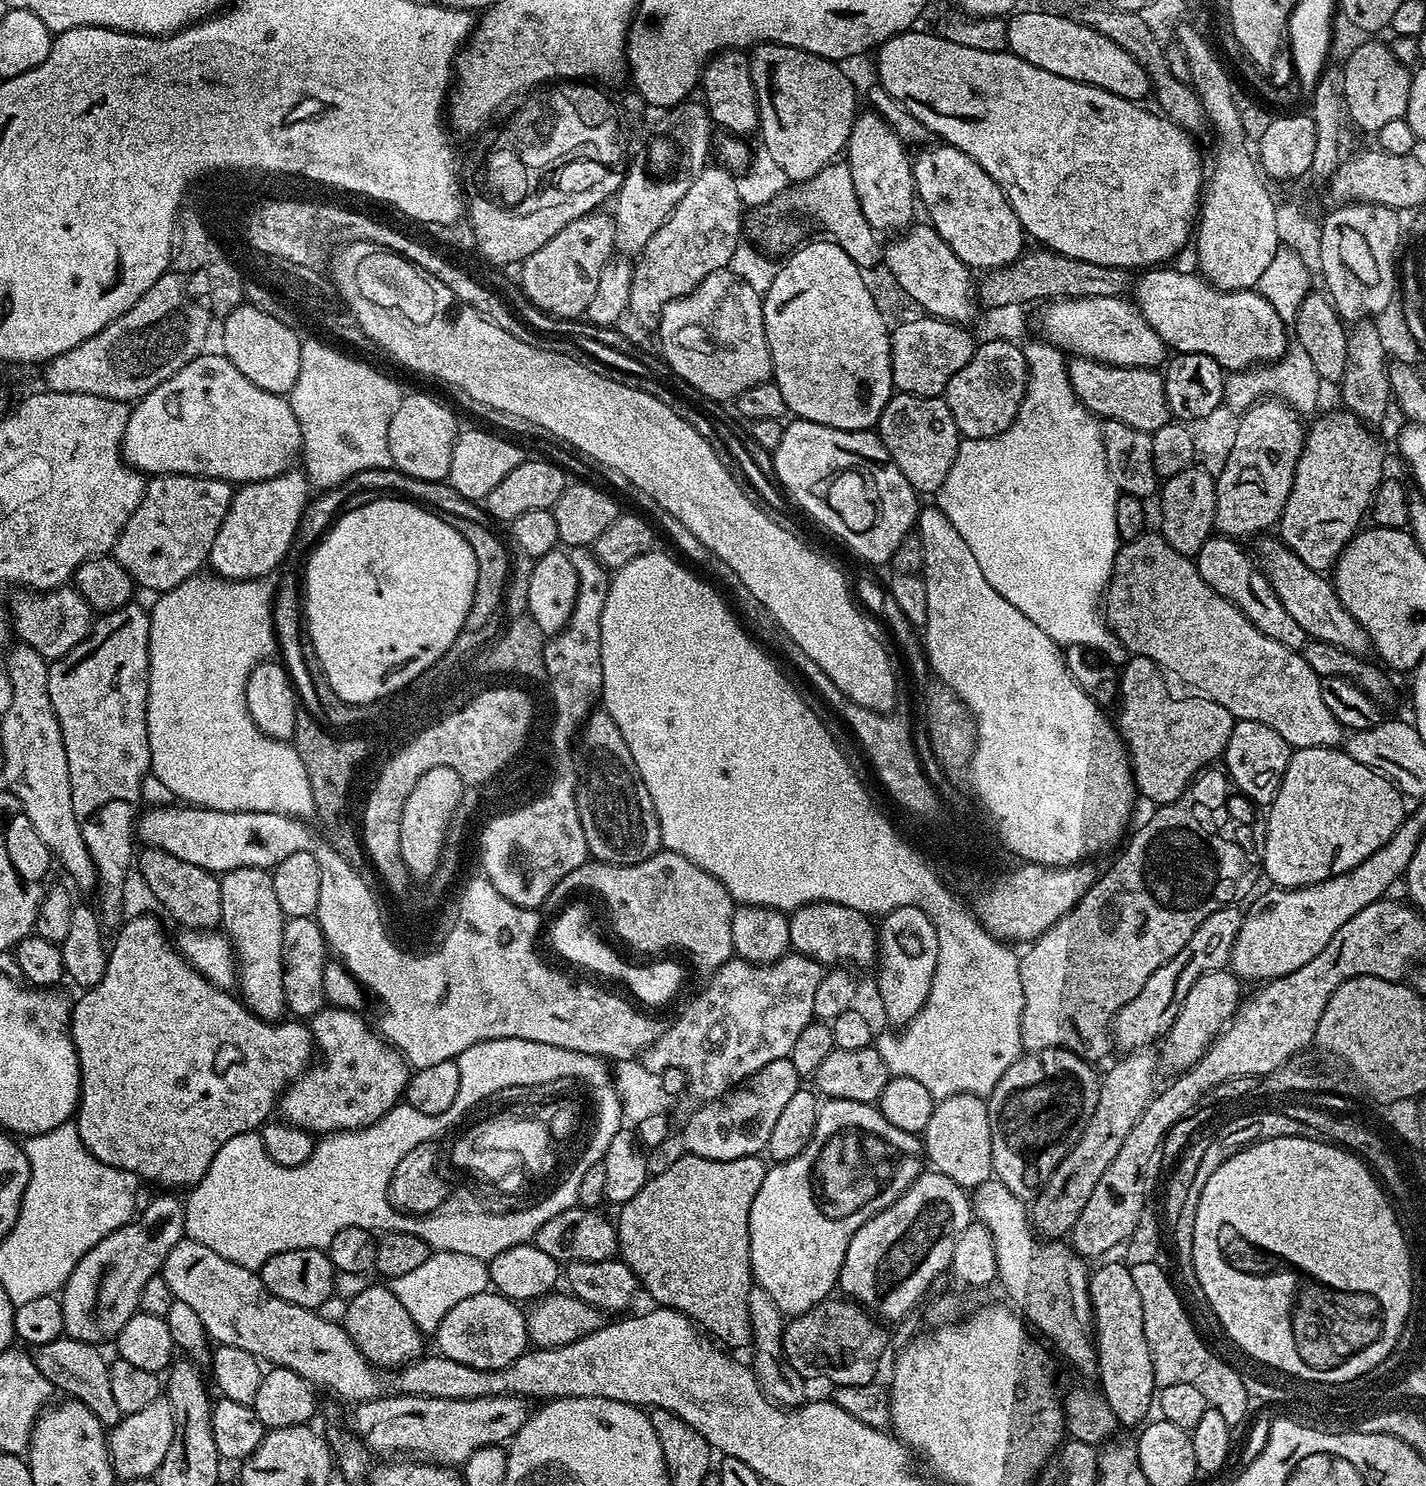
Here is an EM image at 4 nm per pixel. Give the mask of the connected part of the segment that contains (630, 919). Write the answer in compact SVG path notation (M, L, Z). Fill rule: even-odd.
M661 850L637 864L589 862L578 866L558 886L550 900L563 905L561 895L570 890L589 888L603 892L615 913L610 921L615 935L623 933L628 940L645 948L649 954L664 954L667 948L681 948L701 968L711 974L733 959L731 918L734 901L726 886L690 858L677 852Z

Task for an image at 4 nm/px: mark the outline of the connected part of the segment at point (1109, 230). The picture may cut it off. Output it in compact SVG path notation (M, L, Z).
M909 30L906 32L899 32L896 36L892 36L886 43L881 44L878 51L875 53L877 64L876 72L880 75L878 80L879 87L885 88L897 102L905 108L905 110L911 114L914 118L918 118L918 122L922 122L922 126L928 129L929 133L933 137L941 136L939 139L946 144L953 144L958 150L962 150L970 158L974 158L974 162L978 162L978 166L982 166L982 170L986 170L986 174L990 174L990 178L994 178L994 182L998 182L998 186L1006 194L1006 198L1010 202L1010 206L1014 210L1014 214L1018 218L1018 222L1024 228L1025 233L1029 237L1032 236L1036 239L1037 245L1050 248L1052 251L1062 254L1063 256L1069 256L1075 260L1085 260L1086 262L1094 262L1098 266L1118 266L1119 268L1126 268L1129 270L1147 270L1149 268L1155 268L1157 266L1167 265L1184 247L1189 246L1190 241L1194 236L1194 225L1198 219L1198 205L1202 200L1202 189L1206 183L1206 168L1200 165L1200 152L1196 149L1196 144L1191 135L1185 132L1184 129L1178 127L1173 120L1169 120L1167 116L1163 114L1157 114L1155 111L1147 112L1146 109L1140 108L1139 103L1122 98L1118 94L1110 94L1106 90L1101 88L1095 88L1093 84L1083 84L1082 82L1074 82L1070 78L1062 78L1058 74L1050 74L1050 70L1042 70L1038 66L1030 66L1030 62L1026 62L1022 58L1018 58L1012 52L1007 50L1003 52L987 52L986 50L970 50L970 46L958 46L954 42L944 39L939 34L933 34L931 36L928 32L916 32L917 30Z

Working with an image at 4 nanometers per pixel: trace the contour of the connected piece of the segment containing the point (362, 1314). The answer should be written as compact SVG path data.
M372 1284L369 1288L362 1289L349 1302L348 1309L344 1312L342 1326L348 1331L348 1337L369 1360L392 1370L399 1368L401 1364L411 1364L413 1360L420 1359L425 1351L425 1337L420 1327L414 1322L414 1318L410 1318L406 1306L398 1302L391 1287L385 1285L383 1288L380 1284Z

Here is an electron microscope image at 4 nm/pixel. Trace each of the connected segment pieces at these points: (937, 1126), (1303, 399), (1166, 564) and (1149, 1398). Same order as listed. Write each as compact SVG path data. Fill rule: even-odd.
M954 1094L936 1101L930 1122L922 1133L924 1155L935 1171L965 1190L975 1190L993 1179L990 1118L985 1097L974 1094Z
M1299 342L1293 343L1279 360L1270 363L1244 368L1241 372L1231 373L1224 381L1224 398L1233 410L1243 410L1251 404L1265 398L1279 398L1285 404L1301 414L1312 412L1320 400L1322 381L1314 362L1306 355L1306 350Z
M1145 531L1138 539L1121 543L1112 577L1102 597L1102 611L1109 628L1129 653L1150 658L1165 673L1173 672L1199 695L1218 702L1218 706L1226 706L1236 720L1262 722L1262 726L1278 730L1289 748L1334 748L1345 739L1346 729L1330 714L1322 698L1322 677L1310 670L1304 655L1262 634L1236 604L1206 586L1189 557L1178 554L1178 550L1155 531Z
M1119 1263L1104 1264L1088 1278L1096 1342L1096 1370L1100 1380L1098 1388L1121 1425L1139 1425L1145 1419L1143 1416L1147 1414L1148 1407L1153 1407L1158 1385L1144 1333L1142 1298L1138 1298L1131 1267L1127 1263Z

